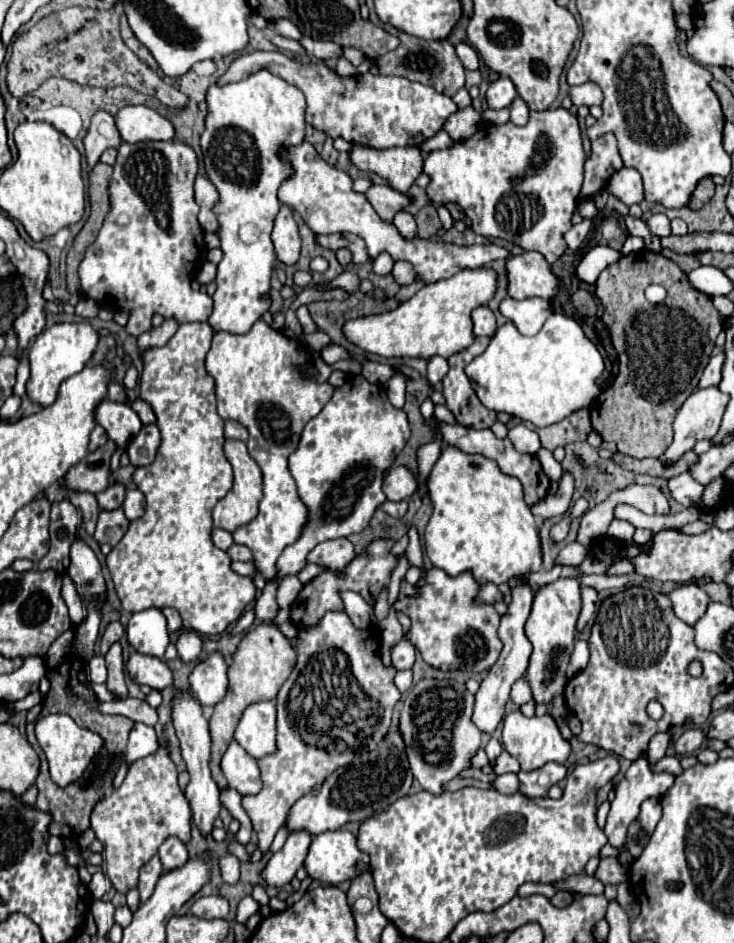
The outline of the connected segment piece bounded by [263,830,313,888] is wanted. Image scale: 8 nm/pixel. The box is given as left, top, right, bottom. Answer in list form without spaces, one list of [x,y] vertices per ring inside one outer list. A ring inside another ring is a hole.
[[[297,830],[297,832],[289,834],[283,848],[279,852],[275,852],[265,866],[263,876],[271,886],[281,888],[281,886],[289,884],[291,878],[295,878],[295,872],[303,866],[305,852],[309,850],[311,838],[313,836],[305,830]]]

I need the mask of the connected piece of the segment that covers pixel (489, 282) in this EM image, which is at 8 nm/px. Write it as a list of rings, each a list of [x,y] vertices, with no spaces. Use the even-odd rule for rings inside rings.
[[[465,268],[447,280],[423,286],[411,300],[399,304],[395,310],[377,316],[349,320],[343,326],[345,336],[359,348],[385,356],[385,358],[449,358],[475,340],[471,312],[485,306],[497,290],[499,274],[493,268]]]

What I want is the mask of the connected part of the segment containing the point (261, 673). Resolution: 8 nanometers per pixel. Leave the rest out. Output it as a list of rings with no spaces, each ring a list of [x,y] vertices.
[[[259,624],[255,630],[247,632],[233,654],[233,662],[229,666],[229,690],[227,696],[213,708],[213,716],[209,720],[209,730],[211,730],[211,772],[215,782],[219,784],[221,790],[227,788],[227,780],[219,768],[221,756],[225,754],[225,748],[233,740],[233,732],[241,720],[243,710],[249,704],[261,702],[261,700],[273,700],[281,688],[281,684],[289,678],[289,672],[293,670],[297,660],[295,648],[291,642],[279,632],[277,626],[273,624]]]

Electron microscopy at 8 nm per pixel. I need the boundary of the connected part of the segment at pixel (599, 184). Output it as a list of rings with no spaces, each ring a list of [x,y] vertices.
[[[605,134],[591,144],[591,156],[585,162],[585,182],[581,188],[581,198],[591,198],[595,192],[605,188],[607,180],[615,170],[623,166],[623,160],[617,150],[617,138],[613,134]]]

